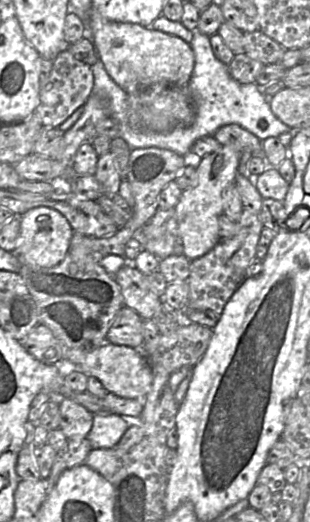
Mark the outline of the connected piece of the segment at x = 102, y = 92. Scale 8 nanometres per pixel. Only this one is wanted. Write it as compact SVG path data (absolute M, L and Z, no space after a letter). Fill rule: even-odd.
M194 30L190 45L194 52L195 63L186 88L194 107L195 118L190 126L176 128L168 133L133 128L129 121L128 95L111 79L99 58L90 66L94 76L92 94L104 98L109 108L109 117L119 126L119 137L126 141L131 150L154 147L170 150L184 157L190 153L196 140L204 136L213 136L219 128L229 124L241 126L261 141L292 131L272 113L267 101L272 96L265 96L255 83L241 84L231 77L229 66L214 55L209 36Z

